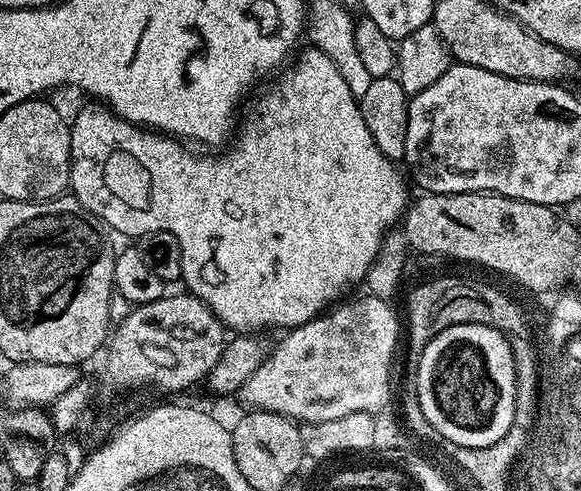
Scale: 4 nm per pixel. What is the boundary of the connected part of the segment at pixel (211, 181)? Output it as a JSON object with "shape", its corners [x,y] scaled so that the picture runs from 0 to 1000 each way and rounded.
{"shape":[[[546,98],[534,100],[522,112],[516,108],[478,153],[480,169],[468,183],[456,185],[427,224],[423,218],[417,226],[408,271],[396,295],[382,308],[386,314],[379,322],[334,322],[315,299],[320,295],[313,287],[265,265],[231,257],[229,251],[201,238],[177,212],[157,212],[164,216],[146,218],[131,236],[129,248],[126,240],[120,251],[120,393],[148,428],[177,446],[200,479],[205,475],[238,481],[279,468],[298,473],[312,505],[312,554],[315,556],[312,574],[313,580],[322,580],[317,582],[320,597],[344,607],[377,646],[392,674],[404,672],[398,676],[453,676],[446,672],[466,672],[472,664],[506,668],[534,656],[539,648],[547,648],[565,625],[582,617],[590,607],[589,599],[602,582],[611,582],[616,574],[620,580],[630,568],[635,546],[656,505],[661,479],[692,446],[704,418],[701,379],[694,373],[692,358],[680,348],[682,332],[664,322],[656,301],[649,301],[649,293],[642,293],[642,277],[635,277],[635,261],[628,261],[628,236],[621,236],[621,220],[608,187],[601,187],[601,171],[587,163],[587,147],[580,147],[580,134],[573,130],[573,122],[566,122],[566,114],[559,114],[559,106]]]}

